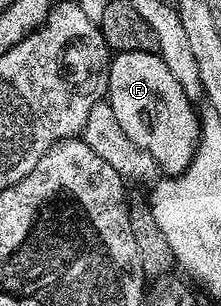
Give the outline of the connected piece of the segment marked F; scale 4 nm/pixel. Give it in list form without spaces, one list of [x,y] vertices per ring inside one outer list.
[[[118,51],[112,56],[109,65],[109,89],[107,102],[114,110],[115,118],[123,127],[123,132],[138,147],[153,159],[158,168],[160,166],[169,177],[182,175],[193,160],[197,152],[199,138],[199,115],[194,104],[184,95],[179,82],[167,71],[167,67],[159,54],[154,52]]]

